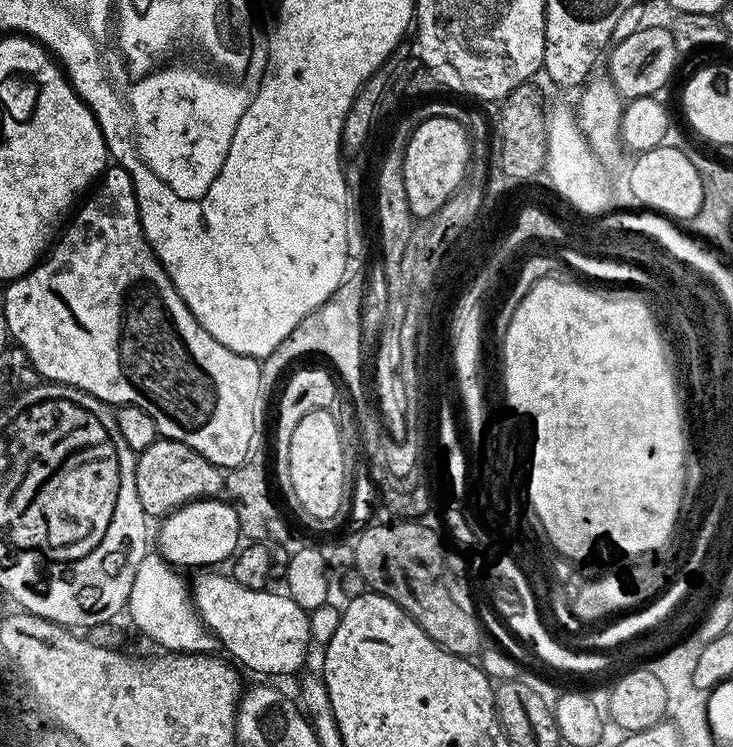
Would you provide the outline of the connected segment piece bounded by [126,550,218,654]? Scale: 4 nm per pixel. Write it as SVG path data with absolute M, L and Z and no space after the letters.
M152 550L149 551L147 556L142 558L142 562L138 562L138 570L134 573L134 586L130 586L130 598L128 599L128 606L126 609L126 616L129 616L132 619L132 624L137 628L138 631L141 632L144 636L149 636L150 639L153 640L154 643L157 644L157 649L163 650L165 653L171 654L173 652L206 652L209 654L215 653L218 648L218 641L215 636L212 635L211 632L208 631L204 626L204 621L201 620L199 614L196 613L196 605L193 604L193 593L190 591L190 584L187 580L184 581L180 576L181 573L179 571L173 570L168 561L164 559L163 556L160 555L159 551Z

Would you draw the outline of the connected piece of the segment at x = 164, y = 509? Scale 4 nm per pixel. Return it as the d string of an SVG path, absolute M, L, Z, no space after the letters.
M157 438L136 457L136 485L144 515L163 518L191 500L219 497L225 487L225 473L202 458L198 450L190 450L190 446L177 440Z

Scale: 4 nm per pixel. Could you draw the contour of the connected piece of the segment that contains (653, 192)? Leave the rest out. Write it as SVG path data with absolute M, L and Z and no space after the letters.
M668 147L651 148L633 159L636 161L628 172L628 188L633 198L640 203L637 205L673 221L687 222L698 215L700 208L705 207L704 183L698 170L694 170L694 162L690 162L687 151L683 147Z

